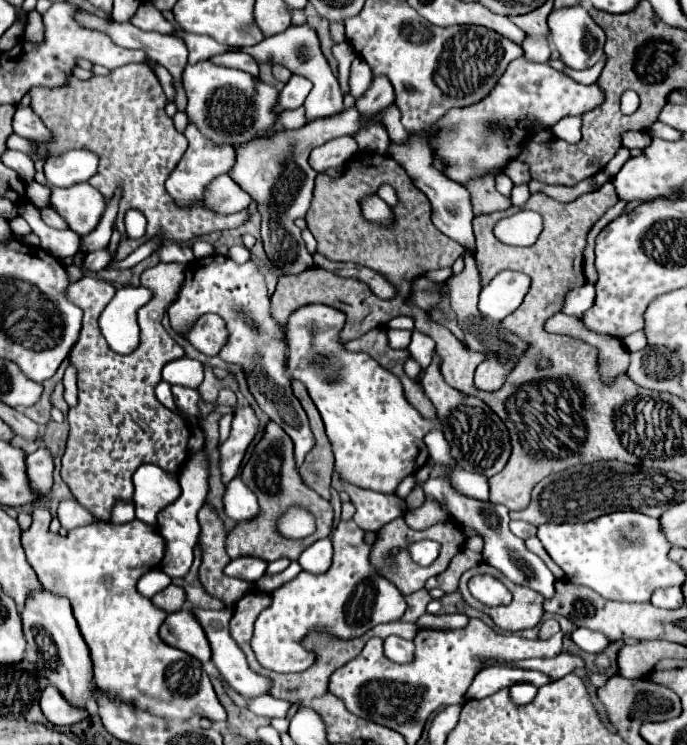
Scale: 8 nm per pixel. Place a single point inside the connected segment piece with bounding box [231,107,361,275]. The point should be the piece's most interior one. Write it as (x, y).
(275, 171)

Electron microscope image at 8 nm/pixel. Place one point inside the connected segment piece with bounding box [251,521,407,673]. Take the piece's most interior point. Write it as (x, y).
(347, 600)

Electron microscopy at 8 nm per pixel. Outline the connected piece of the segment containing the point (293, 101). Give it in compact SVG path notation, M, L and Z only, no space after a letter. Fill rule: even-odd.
M291 75L291 79L283 85L279 105L283 109L297 109L305 103L307 95L311 91L311 81L301 75Z

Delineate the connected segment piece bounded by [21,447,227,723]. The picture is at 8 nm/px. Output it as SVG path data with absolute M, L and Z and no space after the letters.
M41 447L35 453L27 457L27 479L29 487L33 487L33 493L37 499L31 503L31 527L23 531L21 545L27 553L29 565L35 569L39 581L43 587L49 587L53 593L61 593L71 601L73 615L77 619L77 625L81 629L83 639L91 647L91 659L93 659L93 677L99 691L103 691L105 697L121 703L129 703L137 709L149 711L151 715L165 717L165 719L191 719L191 717L205 717L213 723L227 721L227 713L221 707L219 699L215 697L213 685L209 675L203 671L201 663L193 659L191 655L165 645L159 639L159 627L165 621L165 613L161 609L153 607L151 599L137 593L135 585L143 573L157 567L165 541L161 539L159 531L155 527L149 527L141 523L139 519L129 521L125 525L115 523L87 523L81 527L71 529L67 535L59 535L50 530L51 514L48 511L48 494L52 487L47 483L53 481L53 459L51 453Z

